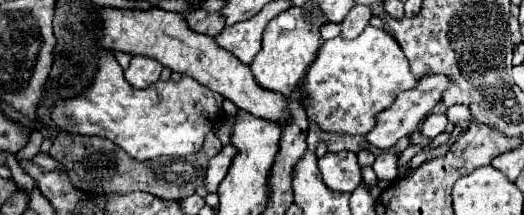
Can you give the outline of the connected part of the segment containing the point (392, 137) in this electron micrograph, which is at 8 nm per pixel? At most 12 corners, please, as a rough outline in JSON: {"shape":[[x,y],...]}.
{"shape":[[421,77],[377,115],[365,141],[391,149],[441,101],[449,79]]}

